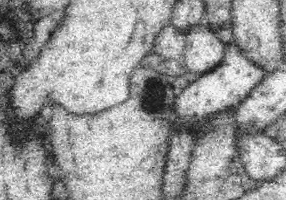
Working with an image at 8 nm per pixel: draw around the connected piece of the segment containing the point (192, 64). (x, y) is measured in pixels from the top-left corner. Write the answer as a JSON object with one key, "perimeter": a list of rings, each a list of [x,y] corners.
{"perimeter":[[[206,22],[188,28],[186,32],[186,46],[182,60],[163,60],[160,70],[165,74],[182,74],[184,70],[199,75],[212,70],[224,60],[224,42],[217,36],[217,32]]]}

